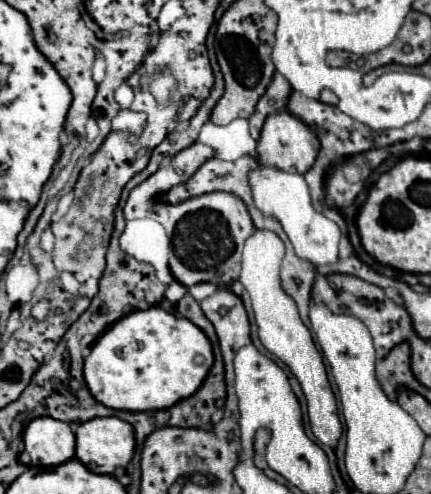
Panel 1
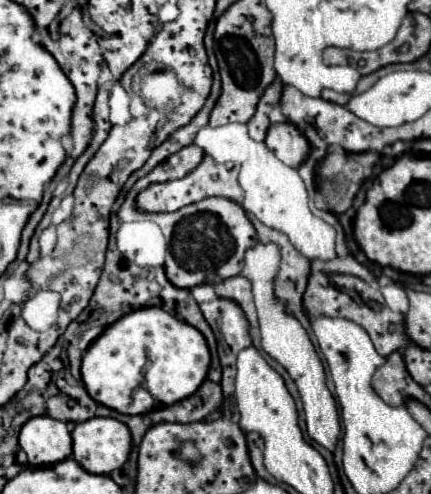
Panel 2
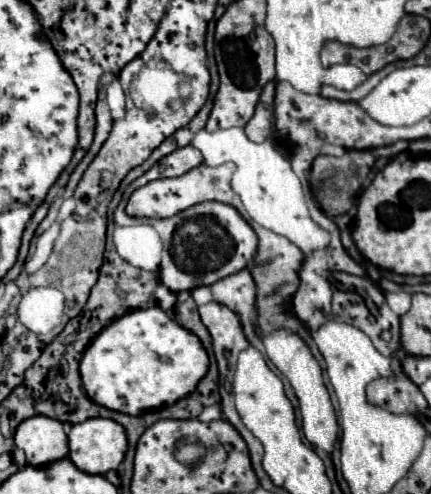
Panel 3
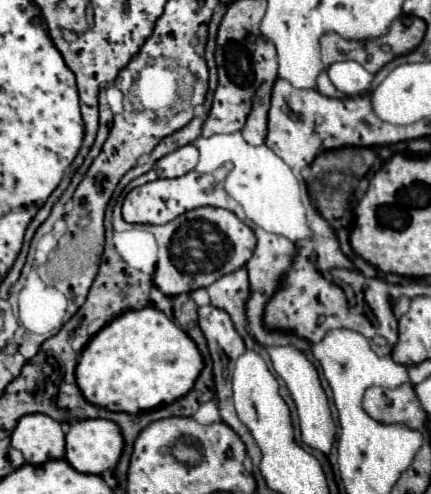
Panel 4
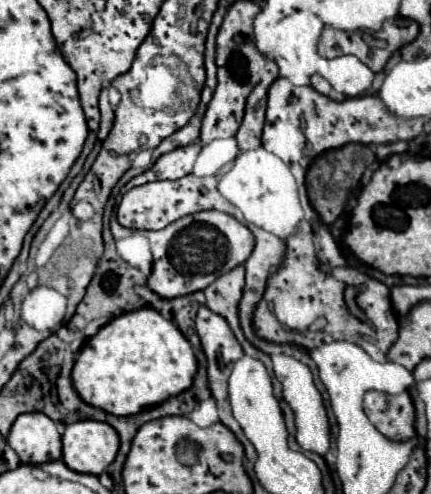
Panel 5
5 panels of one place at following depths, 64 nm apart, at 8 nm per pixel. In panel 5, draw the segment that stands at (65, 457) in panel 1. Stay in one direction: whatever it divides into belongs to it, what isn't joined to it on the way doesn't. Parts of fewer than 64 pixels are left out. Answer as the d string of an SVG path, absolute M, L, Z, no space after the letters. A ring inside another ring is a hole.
M28 412L20 414L18 420L12 424L10 434L8 434L8 446L18 452L22 464L44 464L50 460L60 460L62 458L62 438L58 432L56 422L52 422L46 414L42 412Z

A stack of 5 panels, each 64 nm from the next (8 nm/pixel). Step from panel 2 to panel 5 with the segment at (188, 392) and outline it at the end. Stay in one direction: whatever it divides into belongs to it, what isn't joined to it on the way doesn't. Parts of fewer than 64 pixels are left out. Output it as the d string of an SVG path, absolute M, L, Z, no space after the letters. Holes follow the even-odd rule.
M154 308L126 312L98 330L78 352L72 382L80 398L116 416L138 414L192 386L198 362L184 334Z

